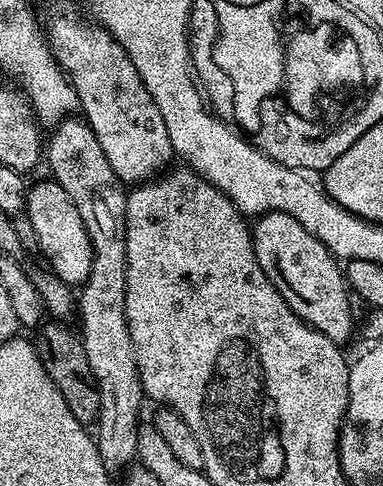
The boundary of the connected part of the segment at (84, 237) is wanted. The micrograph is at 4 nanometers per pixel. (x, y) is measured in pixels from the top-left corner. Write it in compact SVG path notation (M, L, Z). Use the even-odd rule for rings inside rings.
M40 180L33 188L31 185L27 189L26 215L38 234L39 255L42 254L48 259L47 267L51 272L62 278L62 282L73 286L83 285L92 265L92 243L90 234L82 222L82 214L78 214L78 206L74 206L70 194L62 190L57 180Z

